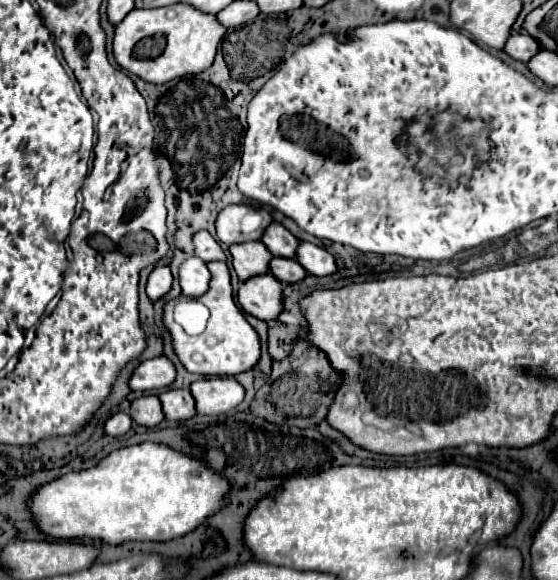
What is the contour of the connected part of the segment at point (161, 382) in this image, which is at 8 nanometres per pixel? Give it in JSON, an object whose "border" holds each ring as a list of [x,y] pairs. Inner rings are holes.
{"border":[[[160,356],[160,358],[144,360],[136,368],[130,380],[130,388],[136,392],[146,392],[146,390],[160,392],[160,390],[168,390],[174,380],[176,380],[176,366],[166,356]]]}

